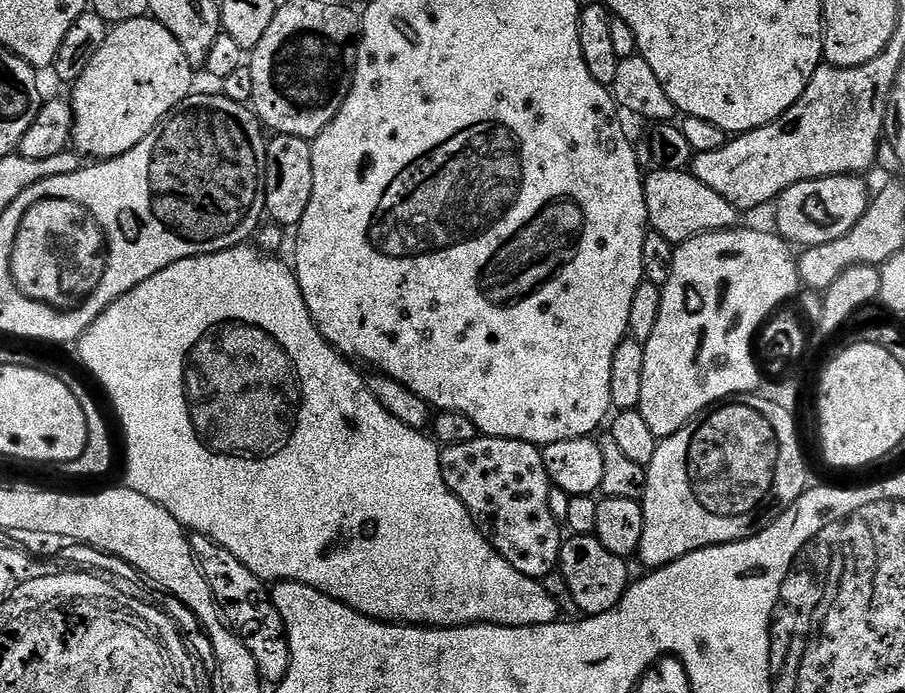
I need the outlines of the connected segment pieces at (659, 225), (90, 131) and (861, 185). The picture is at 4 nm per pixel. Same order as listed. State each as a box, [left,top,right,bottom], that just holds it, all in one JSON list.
[[646,171,741,242],[73,16,194,156],[774,174,870,248]]

